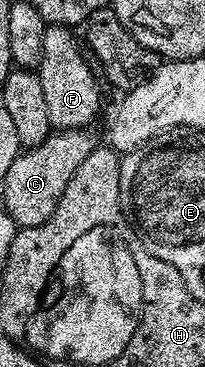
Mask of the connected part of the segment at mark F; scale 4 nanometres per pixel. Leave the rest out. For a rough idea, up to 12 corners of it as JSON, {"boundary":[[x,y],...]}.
{"boundary":[[48,24],[38,73],[56,130],[83,130],[100,86],[73,27]]}

